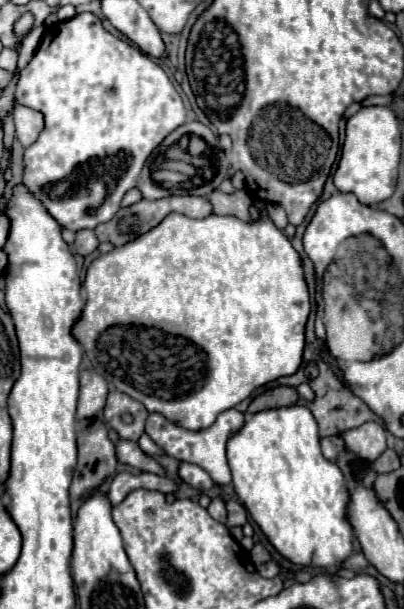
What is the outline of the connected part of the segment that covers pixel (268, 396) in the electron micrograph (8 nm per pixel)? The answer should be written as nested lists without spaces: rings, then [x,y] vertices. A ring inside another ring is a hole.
[[[279,386],[279,388],[273,388],[273,390],[267,390],[263,394],[259,394],[257,398],[253,398],[253,402],[249,404],[249,414],[257,414],[261,410],[271,410],[271,408],[281,408],[281,406],[291,406],[291,404],[297,404],[299,396],[297,396],[297,390],[295,388],[285,388],[285,386]]]

